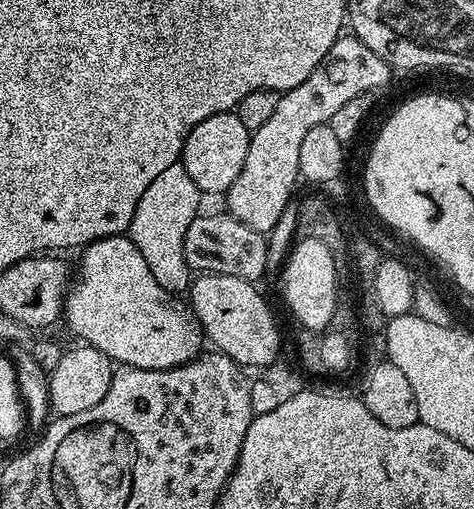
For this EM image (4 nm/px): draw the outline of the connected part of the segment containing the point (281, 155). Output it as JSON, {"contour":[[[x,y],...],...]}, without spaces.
{"contour":[[[343,33],[338,36],[338,40],[328,49],[324,61],[300,81],[292,89],[281,92],[280,101],[276,104],[276,109],[272,112],[272,117],[260,129],[252,132],[250,144],[248,145],[248,157],[244,157],[244,169],[240,169],[240,177],[232,181],[232,185],[224,193],[226,199],[225,210],[236,221],[244,221],[248,229],[256,229],[263,233],[270,233],[270,230],[282,219],[282,214],[286,211],[286,206],[290,203],[290,198],[294,195],[294,186],[300,183],[298,170],[300,169],[300,144],[304,141],[304,136],[311,129],[316,129],[316,125],[329,123],[332,113],[336,109],[341,109],[347,101],[352,101],[352,97],[360,97],[360,93],[365,91],[377,92],[378,87],[382,87],[390,79],[392,68],[390,64],[384,62],[364,41],[355,39],[353,34]]]}

